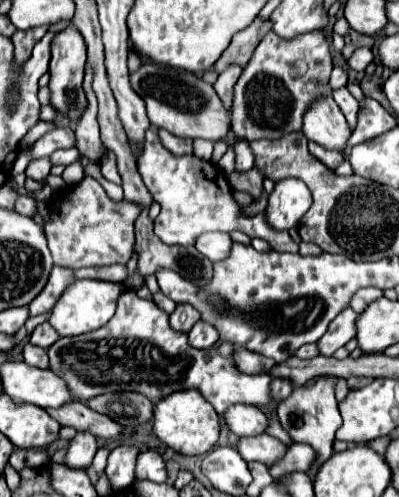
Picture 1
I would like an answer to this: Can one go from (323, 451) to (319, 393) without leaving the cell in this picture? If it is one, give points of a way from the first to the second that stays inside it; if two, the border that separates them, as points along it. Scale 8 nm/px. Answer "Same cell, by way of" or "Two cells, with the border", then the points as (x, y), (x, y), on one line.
Same cell, by way of (326, 422)

